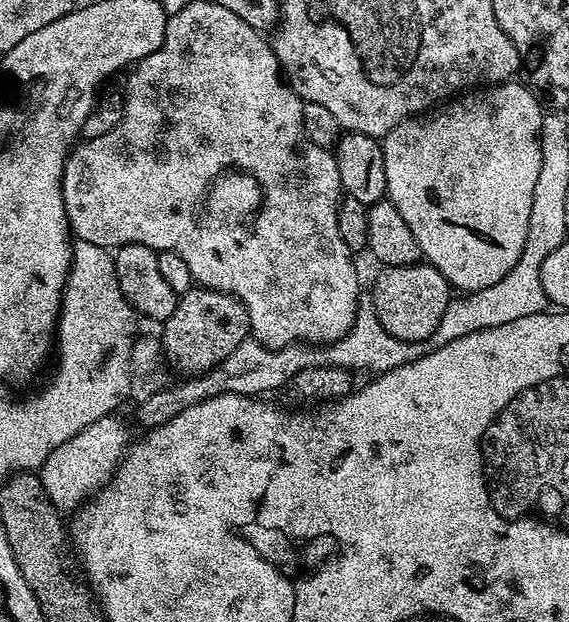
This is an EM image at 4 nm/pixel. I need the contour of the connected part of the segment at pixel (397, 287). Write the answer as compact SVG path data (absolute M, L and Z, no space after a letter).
M425 261L382 267L379 272L369 297L374 303L380 325L384 325L392 337L400 337L400 341L425 344L440 325L440 317L444 317L444 309L448 309L450 304L452 288L449 281Z

